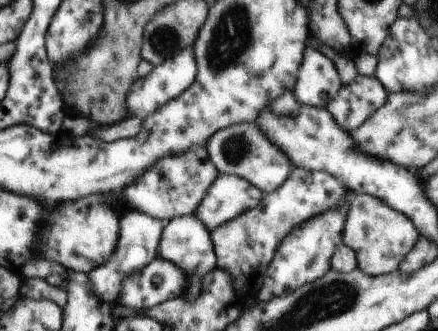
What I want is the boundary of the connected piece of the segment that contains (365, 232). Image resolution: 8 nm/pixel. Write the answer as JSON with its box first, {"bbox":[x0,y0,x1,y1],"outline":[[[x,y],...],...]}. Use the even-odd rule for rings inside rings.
{"bbox":[343,194,420,276],"outline":[[[356,194],[352,200],[352,210],[344,223],[343,243],[348,245],[357,256],[358,268],[366,274],[378,276],[388,274],[398,268],[406,254],[415,246],[420,236],[411,218],[390,208],[370,194]]]}

